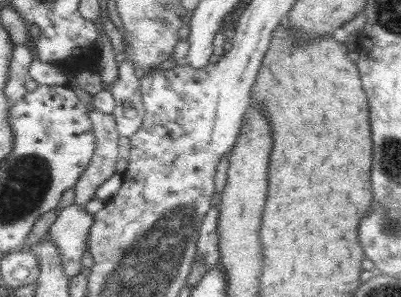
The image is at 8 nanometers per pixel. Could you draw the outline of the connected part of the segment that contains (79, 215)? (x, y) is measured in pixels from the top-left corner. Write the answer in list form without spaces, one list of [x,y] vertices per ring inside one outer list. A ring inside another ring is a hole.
[[[73,204],[63,208],[48,230],[66,272],[66,277],[76,277],[84,271],[81,264],[87,252],[88,236],[94,217],[87,213],[85,206]]]

